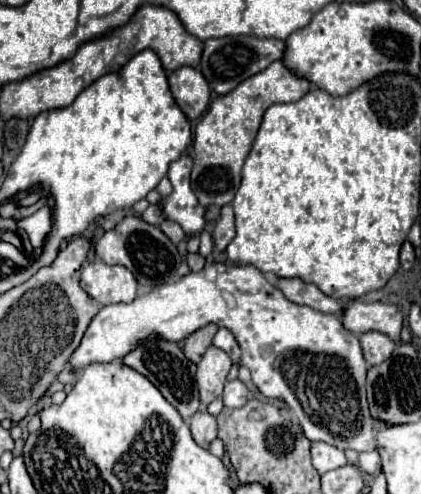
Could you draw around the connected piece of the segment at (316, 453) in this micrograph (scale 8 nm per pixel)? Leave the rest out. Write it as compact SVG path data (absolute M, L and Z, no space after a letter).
M313 442L311 456L313 456L313 466L317 468L319 474L325 474L329 470L341 468L347 462L343 450L335 448L331 444L325 444L325 442Z

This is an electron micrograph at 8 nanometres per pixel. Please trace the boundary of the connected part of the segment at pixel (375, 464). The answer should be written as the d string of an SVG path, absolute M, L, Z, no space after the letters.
M373 450L373 452L361 452L359 454L359 466L367 472L367 474L375 474L379 472L379 452Z

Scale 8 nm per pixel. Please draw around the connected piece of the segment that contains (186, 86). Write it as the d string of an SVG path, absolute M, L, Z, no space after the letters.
M183 66L171 72L167 80L177 106L189 120L197 120L207 110L211 98L211 90L203 74L195 68Z

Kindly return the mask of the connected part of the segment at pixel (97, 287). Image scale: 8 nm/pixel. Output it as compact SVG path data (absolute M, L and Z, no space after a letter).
M101 260L83 268L81 288L99 304L133 302L137 298L135 276L123 266L109 266Z

